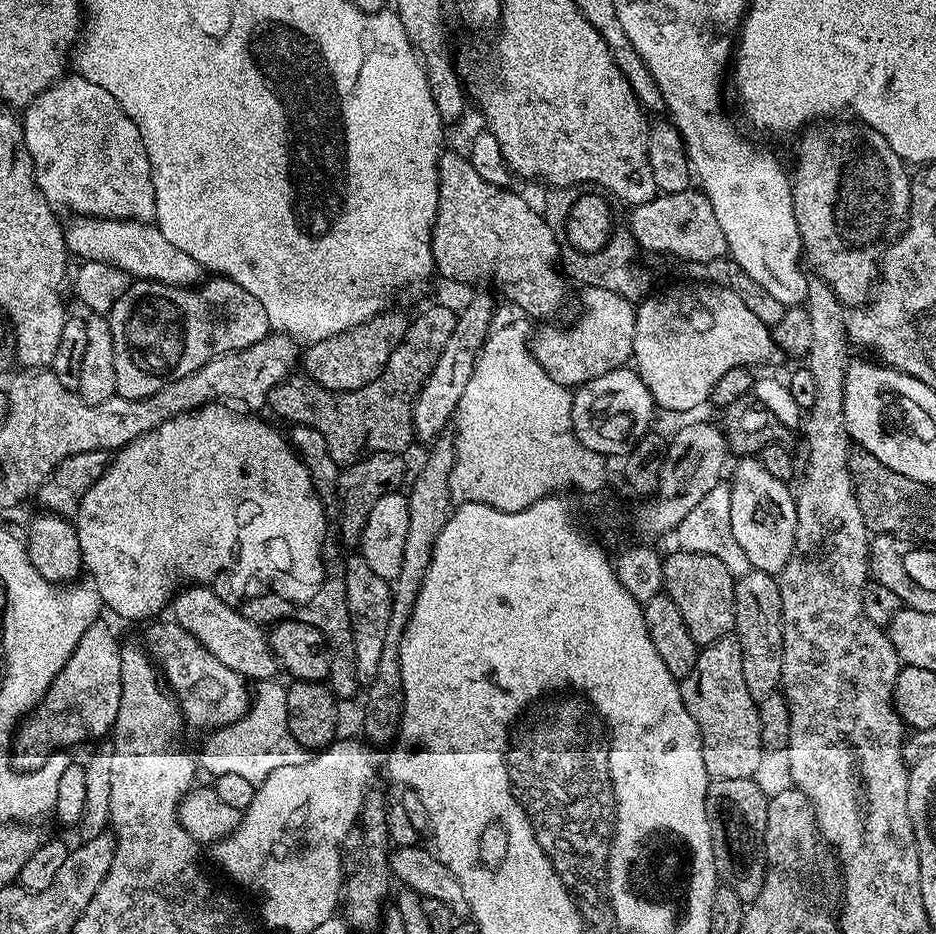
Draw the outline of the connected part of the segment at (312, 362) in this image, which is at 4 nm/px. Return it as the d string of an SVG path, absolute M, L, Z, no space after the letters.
M385 310L357 328L334 334L325 340L319 340L305 347L302 352L303 371L312 380L318 382L323 388L332 392L349 392L378 378L390 358L390 354L402 342L408 332L409 317L404 317L400 312Z

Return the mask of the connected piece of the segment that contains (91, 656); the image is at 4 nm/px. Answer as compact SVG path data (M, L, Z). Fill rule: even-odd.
M97 622L82 634L74 654L52 679L52 685L40 699L40 703L28 713L14 732L14 764L19 771L33 772L41 768L46 758L57 750L71 749L71 744L83 740L107 737L112 723L118 718L118 706L122 698L121 641L104 625Z

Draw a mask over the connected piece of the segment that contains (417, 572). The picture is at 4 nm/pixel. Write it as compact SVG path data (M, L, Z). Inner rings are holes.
M442 434L433 441L431 448L432 450L425 458L406 494L410 517L406 532L406 544L403 547L402 567L399 570L398 578L391 581L390 619L389 625L386 626L381 661L378 662L378 674L375 675L366 690L368 696L364 704L362 724L365 734L369 737L366 738L371 743L386 741L389 743L395 739L396 733L399 732L400 718L404 708L404 693L401 686L400 640L404 637L410 614L413 613L414 602L417 601L418 590L421 589L426 570L429 569L433 544L452 512L453 498L450 494L449 484L456 457L455 439L451 435Z

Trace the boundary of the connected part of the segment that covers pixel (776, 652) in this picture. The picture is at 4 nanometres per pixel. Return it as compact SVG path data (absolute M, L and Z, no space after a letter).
M750 570L736 577L734 602L736 603L734 635L739 640L742 650L742 678L746 678L746 690L750 690L750 694L758 702L780 688L784 653L780 581L771 572Z

